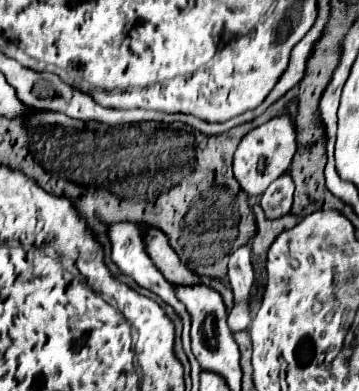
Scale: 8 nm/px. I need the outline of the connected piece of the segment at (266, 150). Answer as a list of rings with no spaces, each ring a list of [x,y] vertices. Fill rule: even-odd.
[[[290,115],[274,117],[268,123],[250,131],[242,139],[242,143],[238,145],[236,155],[234,155],[234,177],[248,195],[261,195],[268,185],[286,173],[291,165],[294,153],[296,153],[296,129],[294,129],[292,117]],[[260,159],[266,159],[266,167],[264,167],[262,173],[258,169]]]

